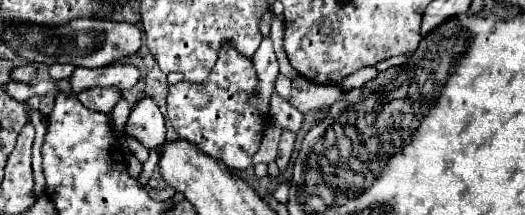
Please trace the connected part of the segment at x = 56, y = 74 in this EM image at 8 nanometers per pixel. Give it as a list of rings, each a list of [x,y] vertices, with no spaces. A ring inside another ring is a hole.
[[[51,65],[51,67],[49,67],[49,75],[51,75],[53,81],[69,79],[71,73],[73,73],[73,65]]]

